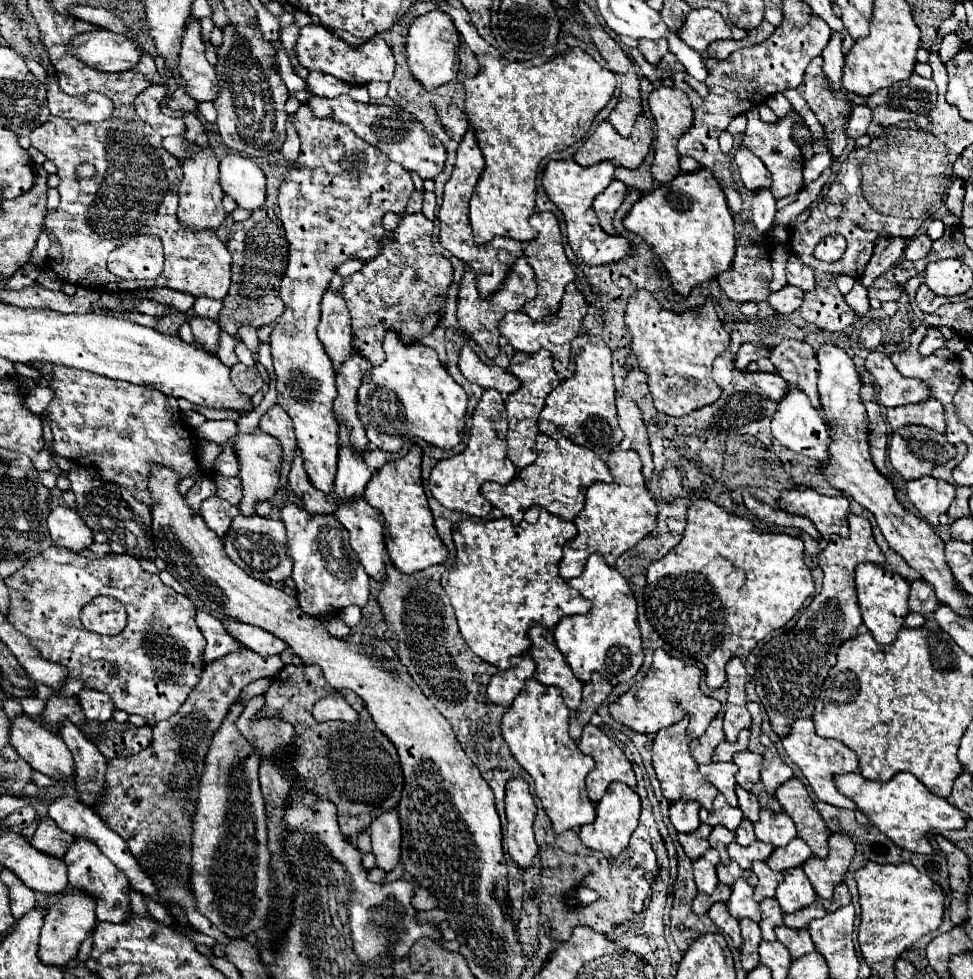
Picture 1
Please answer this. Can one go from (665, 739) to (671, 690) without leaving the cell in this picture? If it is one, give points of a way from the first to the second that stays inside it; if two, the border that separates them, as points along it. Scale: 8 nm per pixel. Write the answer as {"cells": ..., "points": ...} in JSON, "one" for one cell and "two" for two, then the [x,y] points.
{"cells":"two","points":[[652,735],[658,733],[660,729],[670,727],[670,725],[687,717],[689,722],[687,738],[689,740]]}

